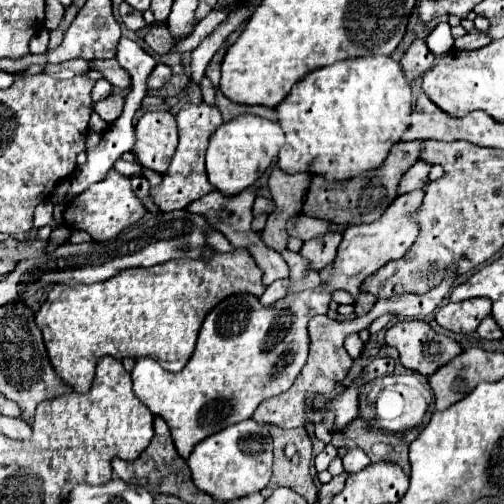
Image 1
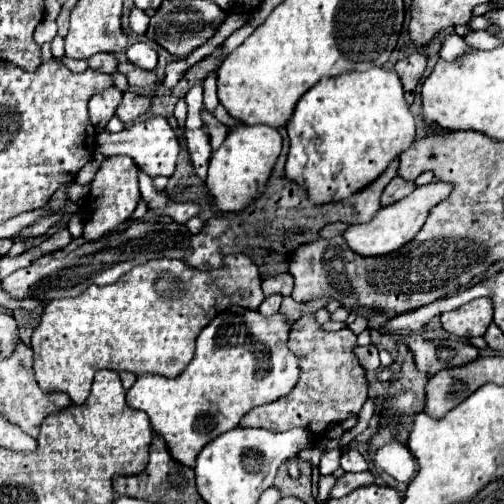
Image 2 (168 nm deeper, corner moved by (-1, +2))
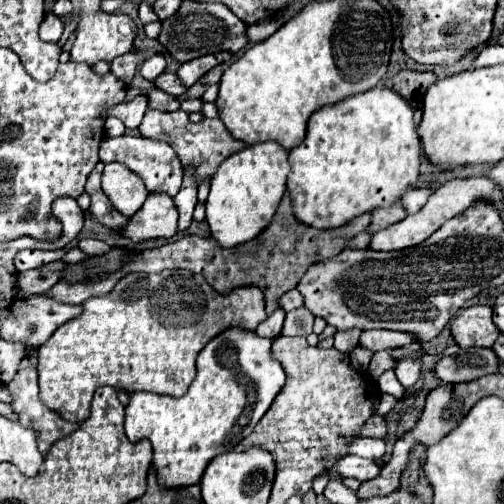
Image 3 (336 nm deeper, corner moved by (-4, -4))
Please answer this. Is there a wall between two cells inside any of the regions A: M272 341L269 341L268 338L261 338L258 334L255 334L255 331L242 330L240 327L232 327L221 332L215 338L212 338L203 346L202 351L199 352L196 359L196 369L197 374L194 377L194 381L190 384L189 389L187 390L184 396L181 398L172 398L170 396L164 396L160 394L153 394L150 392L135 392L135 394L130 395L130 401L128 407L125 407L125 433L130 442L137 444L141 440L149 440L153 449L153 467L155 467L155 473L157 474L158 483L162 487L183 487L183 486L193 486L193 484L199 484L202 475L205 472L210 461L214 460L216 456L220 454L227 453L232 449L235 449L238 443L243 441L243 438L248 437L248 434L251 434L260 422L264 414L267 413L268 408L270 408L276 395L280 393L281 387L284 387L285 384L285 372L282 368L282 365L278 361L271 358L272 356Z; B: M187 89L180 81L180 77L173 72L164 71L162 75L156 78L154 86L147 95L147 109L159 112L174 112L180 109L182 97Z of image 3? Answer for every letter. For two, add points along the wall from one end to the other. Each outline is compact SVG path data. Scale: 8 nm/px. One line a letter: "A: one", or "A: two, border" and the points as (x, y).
A: one
B: two, border (154, 85), (166, 91), (178, 97)

